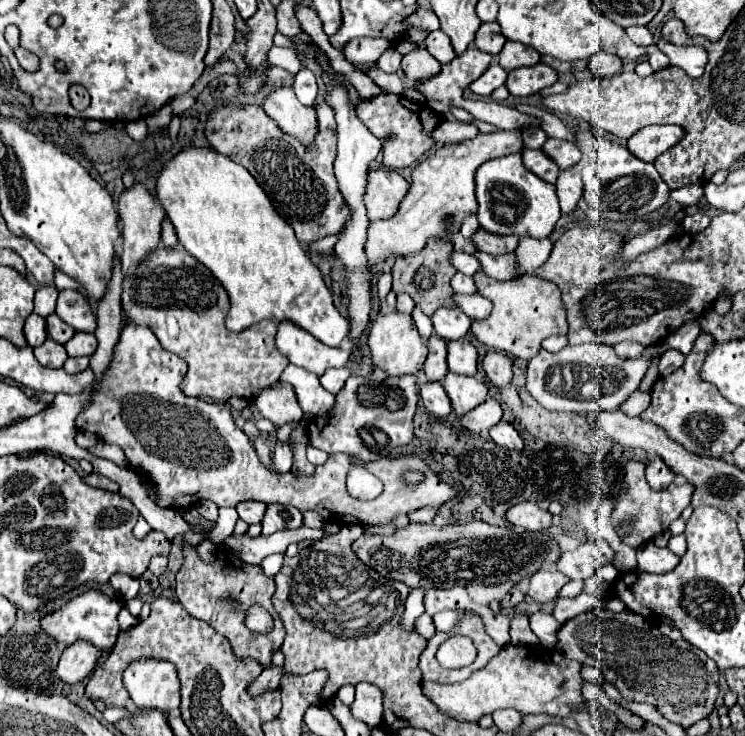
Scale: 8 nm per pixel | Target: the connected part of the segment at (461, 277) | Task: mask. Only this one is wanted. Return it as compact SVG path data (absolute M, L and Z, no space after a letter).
M457 272L455 274L451 280L451 286L456 293L471 295L478 292L472 277L462 272Z

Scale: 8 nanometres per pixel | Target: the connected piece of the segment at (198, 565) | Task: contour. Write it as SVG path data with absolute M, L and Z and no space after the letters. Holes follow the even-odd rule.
M188 548L184 564L182 564L180 572L176 574L176 594L178 594L178 600L182 602L182 606L192 616L212 624L216 628L216 632L226 636L230 640L236 656L252 656L252 658L260 660L260 664L264 668L270 666L270 652L274 648L278 648L278 644L282 644L282 640L286 636L284 624L272 606L274 590L276 590L274 580L268 580L268 576L264 576L260 566L250 566L250 564L242 562L238 558L238 554L228 552L228 550L218 550L216 560L212 564L204 564L196 556L196 550ZM252 604L260 604L272 614L272 618L274 618L272 632L258 634L244 626L244 614Z

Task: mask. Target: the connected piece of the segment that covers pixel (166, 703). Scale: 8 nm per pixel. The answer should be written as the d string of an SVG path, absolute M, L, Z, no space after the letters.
M134 662L124 672L124 686L138 710L160 710L168 714L180 708L180 682L170 662Z

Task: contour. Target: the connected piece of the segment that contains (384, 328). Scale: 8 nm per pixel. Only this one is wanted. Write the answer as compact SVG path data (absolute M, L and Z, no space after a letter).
M392 312L386 316L378 316L368 332L368 346L372 354L372 364L382 368L388 376L404 376L404 374L414 374L422 370L422 364L426 360L426 346L420 340L420 334L416 330L416 324L412 316Z

